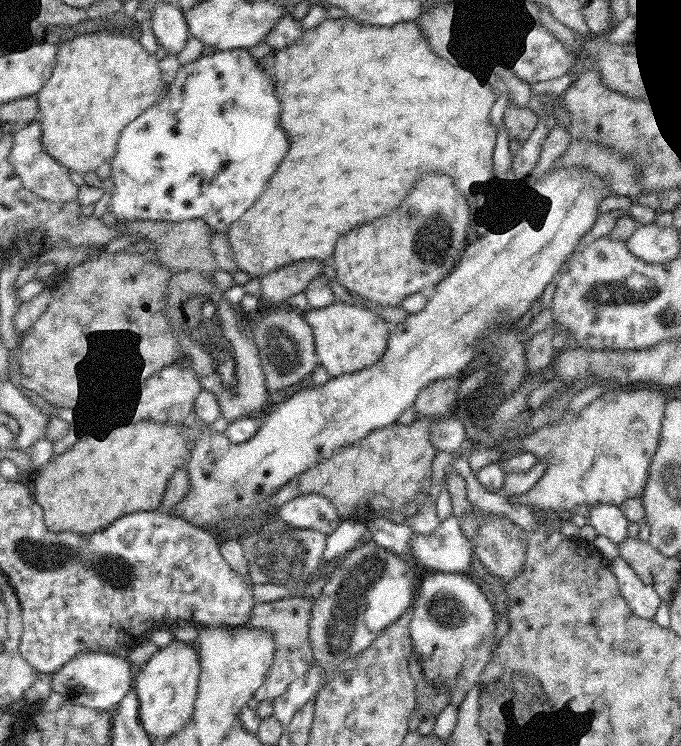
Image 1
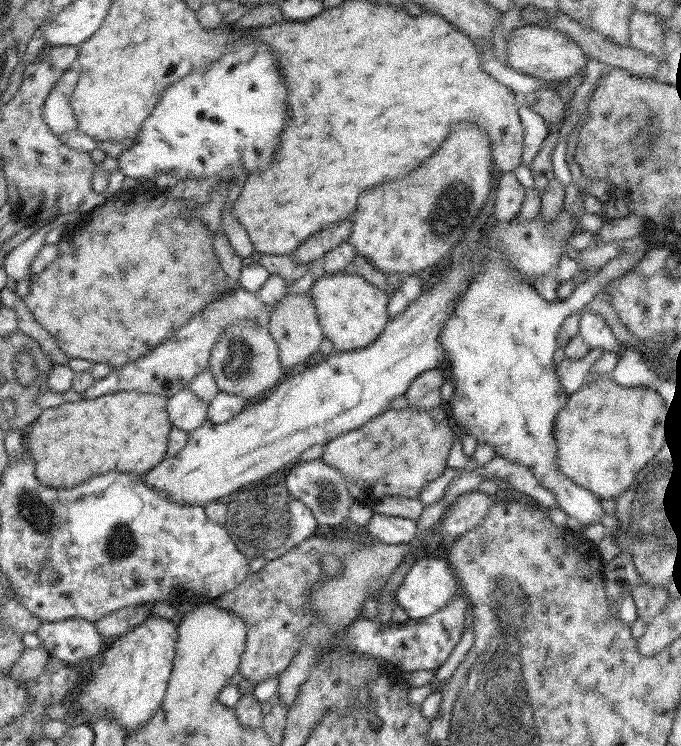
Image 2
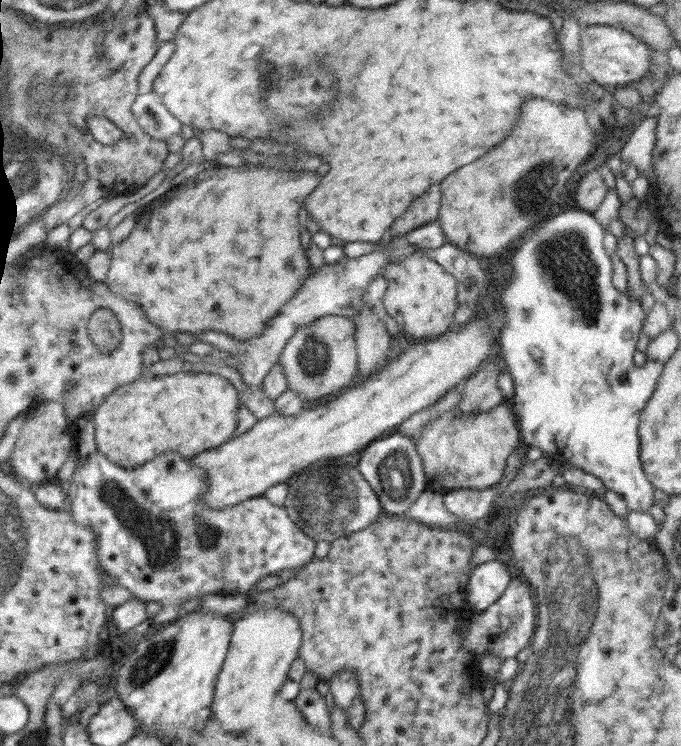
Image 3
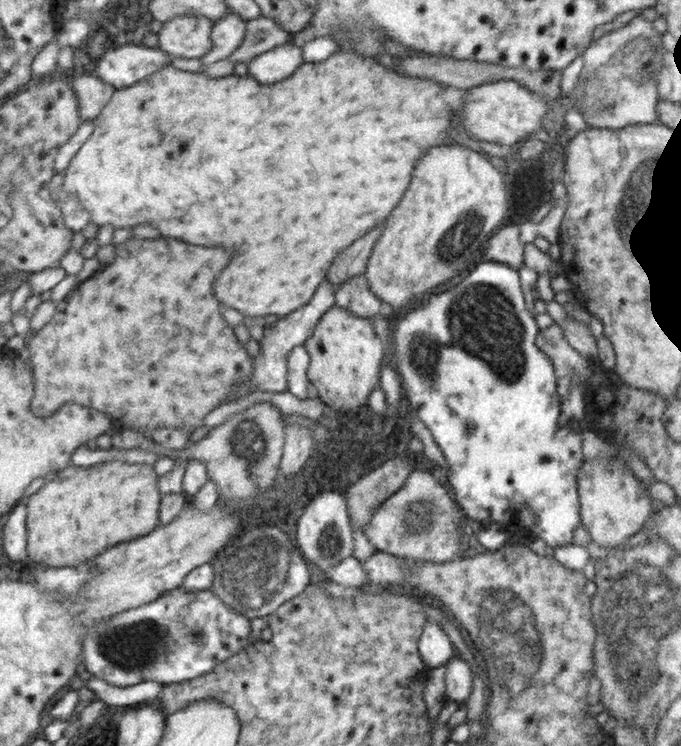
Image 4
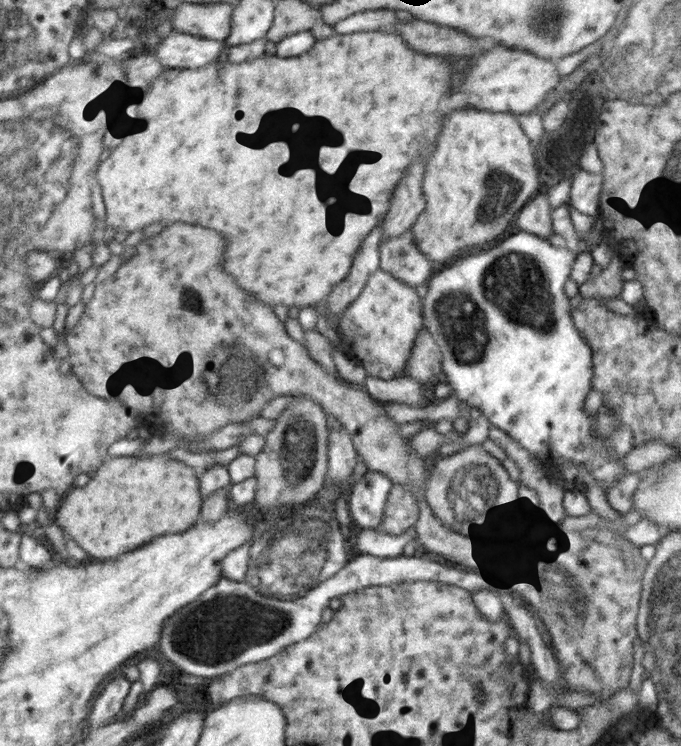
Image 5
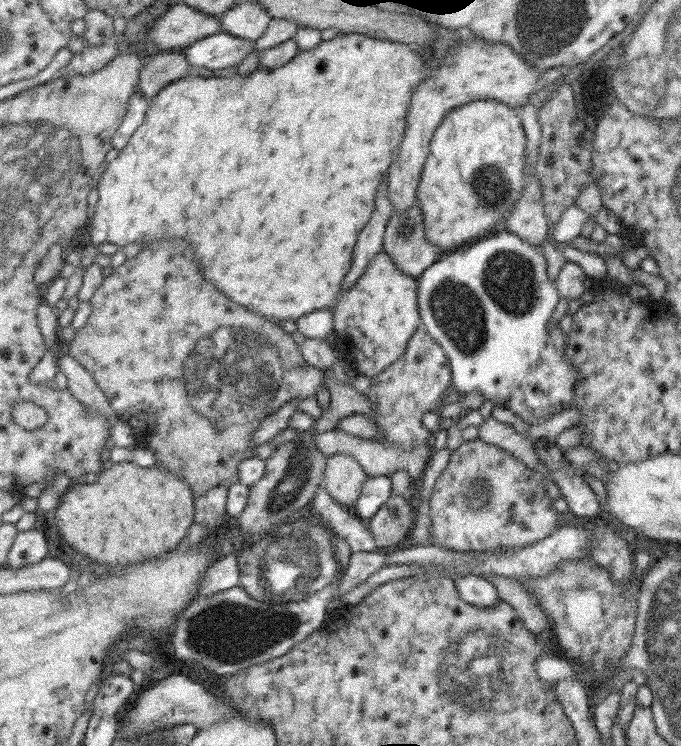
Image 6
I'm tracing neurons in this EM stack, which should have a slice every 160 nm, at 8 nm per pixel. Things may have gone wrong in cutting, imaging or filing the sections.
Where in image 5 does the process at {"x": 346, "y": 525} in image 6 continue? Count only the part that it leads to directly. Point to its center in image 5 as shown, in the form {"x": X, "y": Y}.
{"x": 378, "y": 543}

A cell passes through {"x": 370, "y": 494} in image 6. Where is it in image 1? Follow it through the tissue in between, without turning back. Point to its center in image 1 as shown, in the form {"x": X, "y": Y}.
{"x": 313, "y": 512}

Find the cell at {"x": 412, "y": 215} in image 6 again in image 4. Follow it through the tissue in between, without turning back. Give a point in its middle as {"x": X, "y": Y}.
{"x": 357, "y": 296}

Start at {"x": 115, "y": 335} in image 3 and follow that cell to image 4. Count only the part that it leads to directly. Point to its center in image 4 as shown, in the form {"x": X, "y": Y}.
{"x": 143, "y": 339}

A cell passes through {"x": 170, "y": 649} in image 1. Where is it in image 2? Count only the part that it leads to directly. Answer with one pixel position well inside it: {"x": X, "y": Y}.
{"x": 135, "y": 676}

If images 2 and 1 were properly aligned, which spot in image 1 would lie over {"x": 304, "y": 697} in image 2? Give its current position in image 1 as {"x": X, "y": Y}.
{"x": 327, "y": 725}

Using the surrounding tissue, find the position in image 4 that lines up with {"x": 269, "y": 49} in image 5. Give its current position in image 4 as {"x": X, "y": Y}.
{"x": 238, "y": 69}

